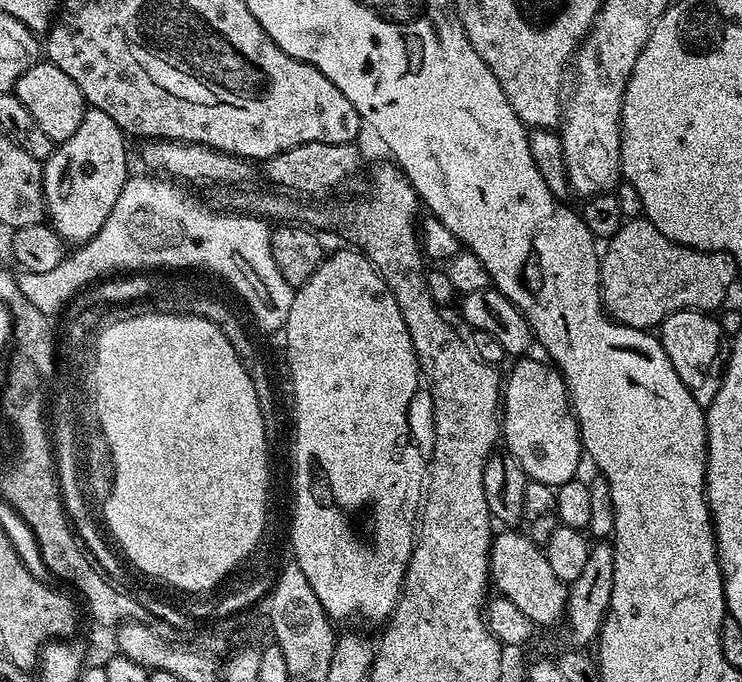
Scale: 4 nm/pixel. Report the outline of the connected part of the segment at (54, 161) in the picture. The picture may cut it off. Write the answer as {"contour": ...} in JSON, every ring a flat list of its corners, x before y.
{"contour":[[88,106,78,130,59,141,51,158,43,161,46,216,69,245,79,246,94,238,102,230,102,222,106,222,110,210,114,210,114,202,118,202,118,194,122,194,122,186,130,175,127,142,126,133,110,114]]}

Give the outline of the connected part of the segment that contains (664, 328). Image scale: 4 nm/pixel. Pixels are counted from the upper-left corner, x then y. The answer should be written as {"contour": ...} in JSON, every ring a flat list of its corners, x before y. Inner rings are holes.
{"contour":[[685,310,670,314,659,325,658,339,666,350,666,358,670,358,670,366,678,370,678,378,692,391,694,402,701,406,712,403,716,391,720,389,722,379,722,352,720,347,725,347,726,337,720,329,720,321,715,315,699,310]]}

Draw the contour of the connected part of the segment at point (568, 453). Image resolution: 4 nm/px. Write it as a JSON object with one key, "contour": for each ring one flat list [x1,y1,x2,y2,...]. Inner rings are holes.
{"contour":[[520,358,502,384,502,440,529,480,559,486,577,479,582,460,580,426,568,399,560,369,551,363]]}

